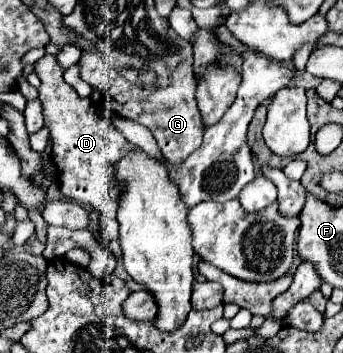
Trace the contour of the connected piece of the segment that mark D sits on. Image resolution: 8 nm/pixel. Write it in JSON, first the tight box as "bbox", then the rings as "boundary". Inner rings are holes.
{"bbox":[33,54,125,256],"boundary":[[[45,54],[41,60],[37,60],[33,64],[33,72],[39,76],[41,86],[39,86],[39,100],[43,102],[43,116],[45,116],[45,126],[51,132],[51,150],[53,150],[53,162],[59,170],[59,186],[61,192],[81,204],[91,204],[99,210],[101,218],[99,218],[99,226],[101,226],[101,234],[103,238],[111,244],[109,250],[113,256],[121,254],[119,248],[119,238],[117,238],[117,186],[113,186],[113,162],[117,162],[117,158],[121,158],[121,150],[125,150],[125,136],[105,118],[101,118],[91,100],[81,100],[79,94],[63,80],[63,68],[57,64],[57,58],[53,54]]]}

